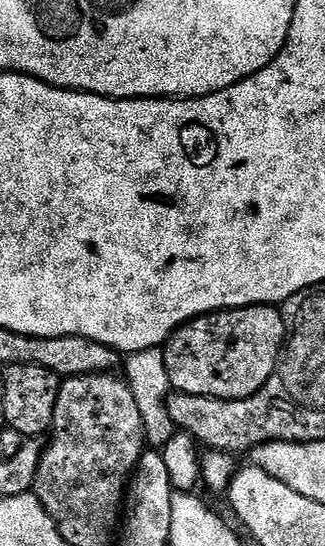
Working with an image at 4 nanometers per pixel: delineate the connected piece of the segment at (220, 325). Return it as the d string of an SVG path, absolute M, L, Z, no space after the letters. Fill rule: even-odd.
M277 305L241 306L239 310L218 310L215 314L203 314L200 318L185 322L165 342L163 354L168 380L177 393L235 402L264 388L264 384L278 367L285 345L286 321Z

